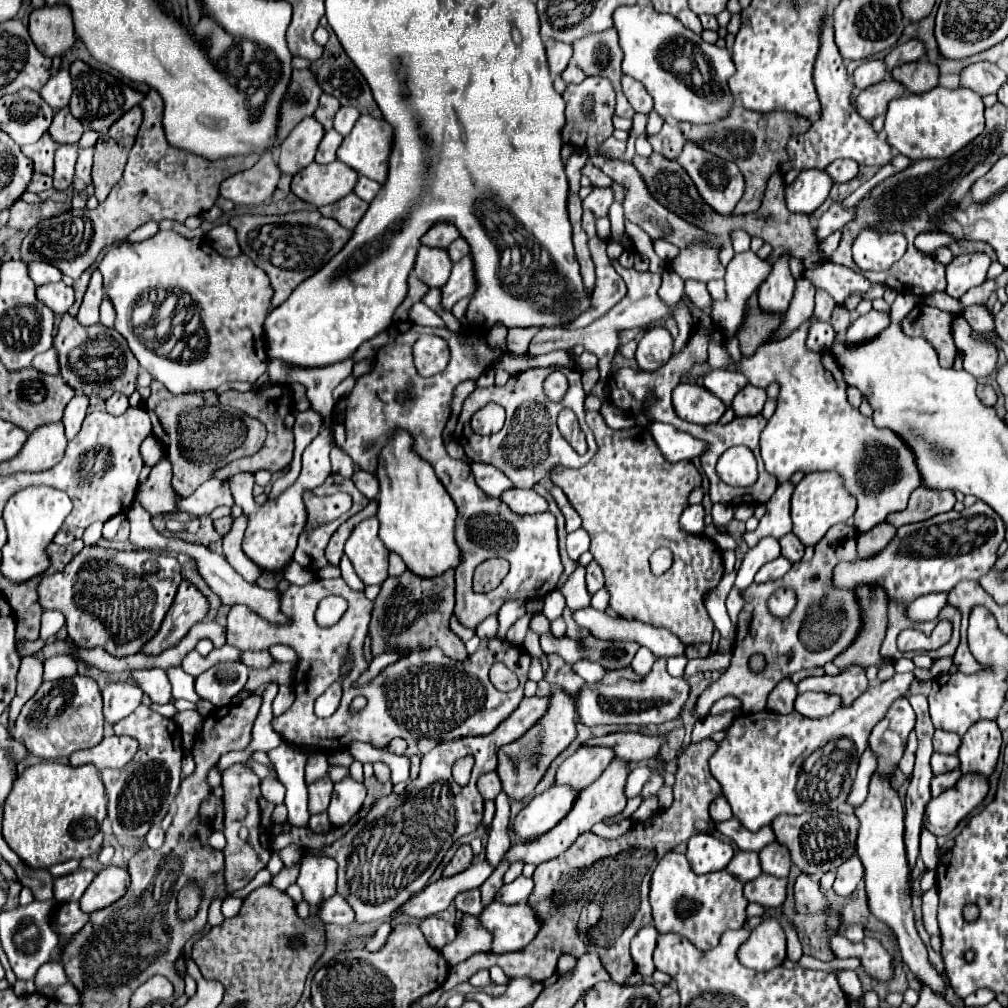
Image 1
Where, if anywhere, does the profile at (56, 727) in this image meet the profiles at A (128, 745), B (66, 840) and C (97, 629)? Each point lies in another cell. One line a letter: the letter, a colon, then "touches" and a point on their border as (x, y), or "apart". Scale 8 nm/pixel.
A: touches (88, 748)
B: touches (51, 760)
C: apart

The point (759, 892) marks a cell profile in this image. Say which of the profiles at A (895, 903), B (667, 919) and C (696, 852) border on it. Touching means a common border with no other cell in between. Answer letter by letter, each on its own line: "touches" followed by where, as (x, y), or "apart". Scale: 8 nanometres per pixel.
A: apart
B: touches (744, 894)
C: apart

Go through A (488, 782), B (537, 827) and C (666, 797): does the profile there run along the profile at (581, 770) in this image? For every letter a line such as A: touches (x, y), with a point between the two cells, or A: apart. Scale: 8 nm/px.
A: apart
B: touches (568, 785)
C: apart

